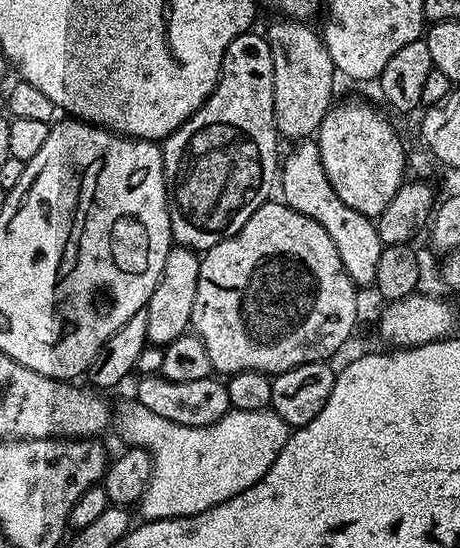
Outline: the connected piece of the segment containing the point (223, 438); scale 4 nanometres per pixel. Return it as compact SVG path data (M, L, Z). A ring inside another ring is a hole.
M135 398L115 404L111 428L126 445L147 449L153 459L151 482L139 505L142 521L194 516L243 494L271 470L291 431L290 424L269 408L235 408L211 426L181 426L151 414Z

